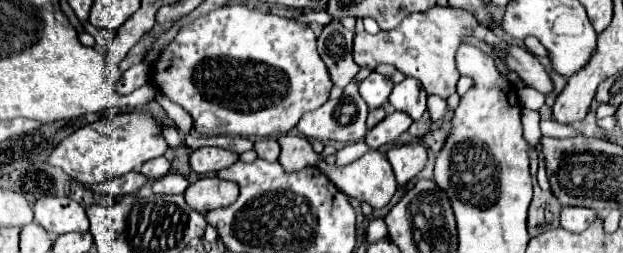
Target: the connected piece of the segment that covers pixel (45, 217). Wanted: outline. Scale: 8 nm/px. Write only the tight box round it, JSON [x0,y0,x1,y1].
[33,196,89,236]

